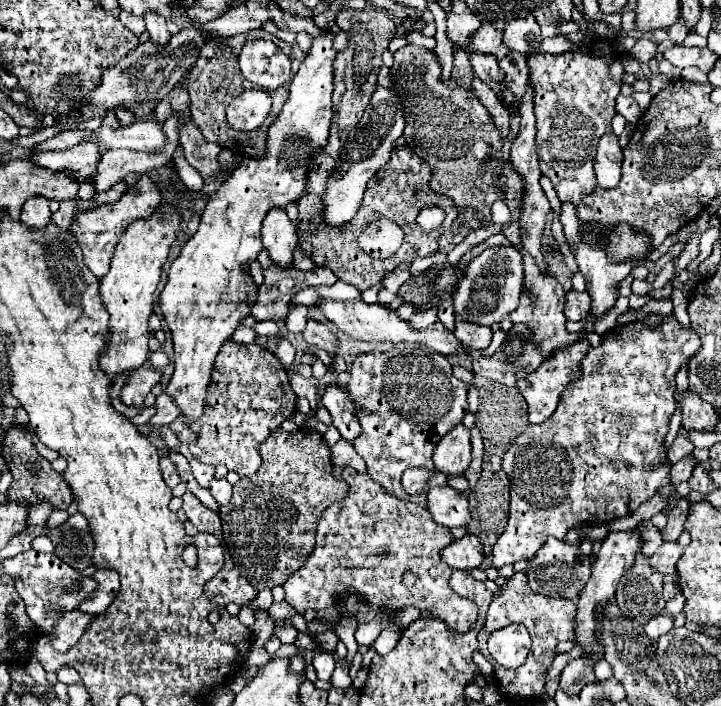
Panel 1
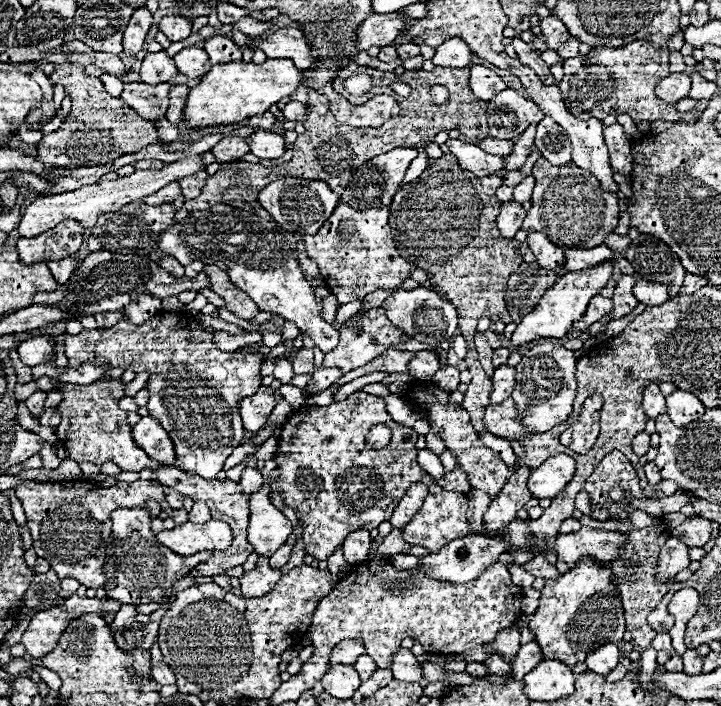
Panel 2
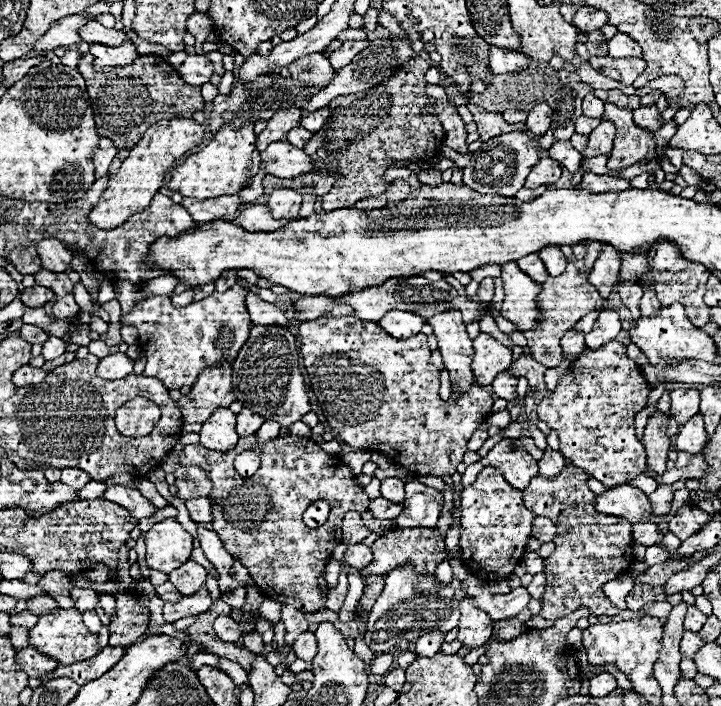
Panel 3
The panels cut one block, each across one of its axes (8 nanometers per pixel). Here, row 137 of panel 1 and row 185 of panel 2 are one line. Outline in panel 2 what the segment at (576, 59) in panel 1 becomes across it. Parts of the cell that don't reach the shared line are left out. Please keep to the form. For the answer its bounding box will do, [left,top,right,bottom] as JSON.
[522,158,618,248]

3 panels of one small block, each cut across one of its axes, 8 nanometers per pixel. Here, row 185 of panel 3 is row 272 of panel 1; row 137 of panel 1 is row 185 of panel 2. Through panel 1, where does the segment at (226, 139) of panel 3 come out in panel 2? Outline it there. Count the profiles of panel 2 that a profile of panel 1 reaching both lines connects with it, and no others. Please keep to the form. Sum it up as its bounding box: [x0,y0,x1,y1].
[258,178,340,234]

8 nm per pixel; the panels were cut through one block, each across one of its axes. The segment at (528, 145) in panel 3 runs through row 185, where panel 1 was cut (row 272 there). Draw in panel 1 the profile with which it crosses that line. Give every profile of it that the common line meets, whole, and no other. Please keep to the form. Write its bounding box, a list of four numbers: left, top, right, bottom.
[454,246,524,324]

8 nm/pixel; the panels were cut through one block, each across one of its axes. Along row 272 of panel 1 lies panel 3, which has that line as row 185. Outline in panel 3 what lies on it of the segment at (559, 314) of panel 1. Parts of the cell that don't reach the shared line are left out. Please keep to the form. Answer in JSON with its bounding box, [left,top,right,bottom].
[526,158,562,188]

